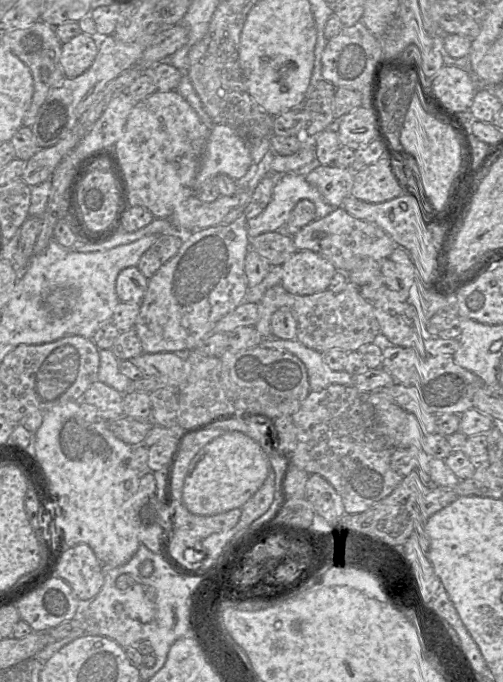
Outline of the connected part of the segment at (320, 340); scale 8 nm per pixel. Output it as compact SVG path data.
M352 283L340 293L326 290L306 296L292 295L280 285L269 288L258 303L259 320L254 326L263 338L274 338L270 319L274 312L281 309L288 310L297 322L295 340L316 352L352 352L367 344L382 347L380 326L375 318L373 305L362 297Z

